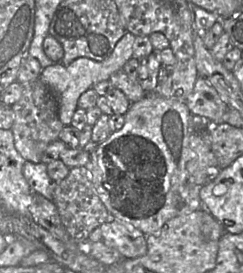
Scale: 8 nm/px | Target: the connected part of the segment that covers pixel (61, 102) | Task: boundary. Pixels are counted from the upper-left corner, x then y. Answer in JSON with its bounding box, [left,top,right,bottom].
[39,31,136,126]

